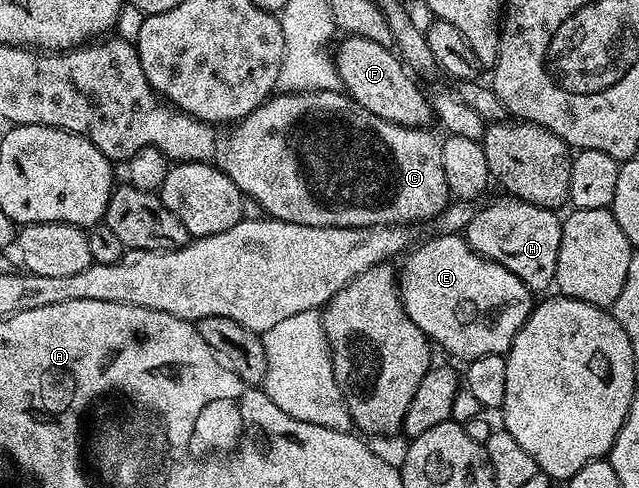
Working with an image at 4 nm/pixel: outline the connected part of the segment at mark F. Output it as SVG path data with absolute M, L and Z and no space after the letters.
M351 35L342 40L335 47L335 62L341 86L349 98L363 105L363 109L375 113L375 117L383 117L383 121L398 123L404 127L428 128L429 122L434 122L430 96L421 92L416 81L412 79L414 76L390 48L375 45L375 41L367 41L367 37Z

